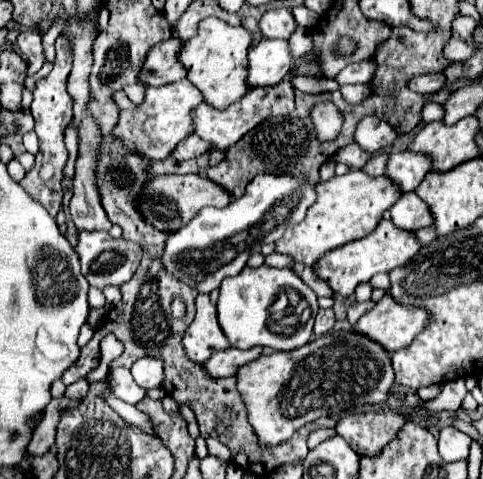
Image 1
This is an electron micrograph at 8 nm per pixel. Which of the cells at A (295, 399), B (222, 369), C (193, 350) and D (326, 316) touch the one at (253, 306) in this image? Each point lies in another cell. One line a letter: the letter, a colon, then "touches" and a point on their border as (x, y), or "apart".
A: touches (295, 348)
B: touches (245, 349)
C: touches (221, 327)
D: touches (314, 323)

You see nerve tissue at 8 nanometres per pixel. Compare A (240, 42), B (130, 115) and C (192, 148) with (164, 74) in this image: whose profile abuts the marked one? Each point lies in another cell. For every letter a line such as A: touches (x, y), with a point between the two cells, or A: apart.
A: touches (179, 60)
B: touches (166, 83)
C: apart

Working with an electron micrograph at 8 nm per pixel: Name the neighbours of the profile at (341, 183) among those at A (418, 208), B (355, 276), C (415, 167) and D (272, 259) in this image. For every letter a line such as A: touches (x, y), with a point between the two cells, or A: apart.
A: touches (396, 201)
B: touches (348, 242)
C: touches (393, 183)
D: touches (284, 254)

